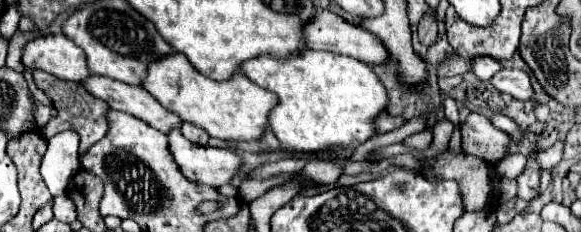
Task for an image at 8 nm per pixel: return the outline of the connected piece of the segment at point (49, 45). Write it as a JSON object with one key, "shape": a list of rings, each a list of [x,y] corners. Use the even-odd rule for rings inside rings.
{"shape":[[[50,33],[26,43],[22,47],[22,63],[28,69],[42,69],[74,83],[80,83],[90,75],[84,51],[62,33]]]}

